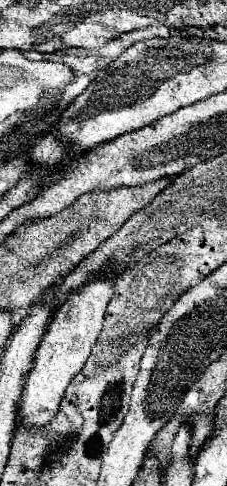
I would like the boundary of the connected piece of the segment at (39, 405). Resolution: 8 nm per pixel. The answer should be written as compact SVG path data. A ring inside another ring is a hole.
M96 278L90 284L86 284L80 292L74 292L56 312L54 320L50 322L44 338L40 340L34 364L28 376L24 378L24 388L18 400L18 428L44 428L58 412L60 402L64 398L64 392L72 378L84 368L90 350L94 342L98 340L98 334L102 330L104 310L114 294L114 282L110 278Z

